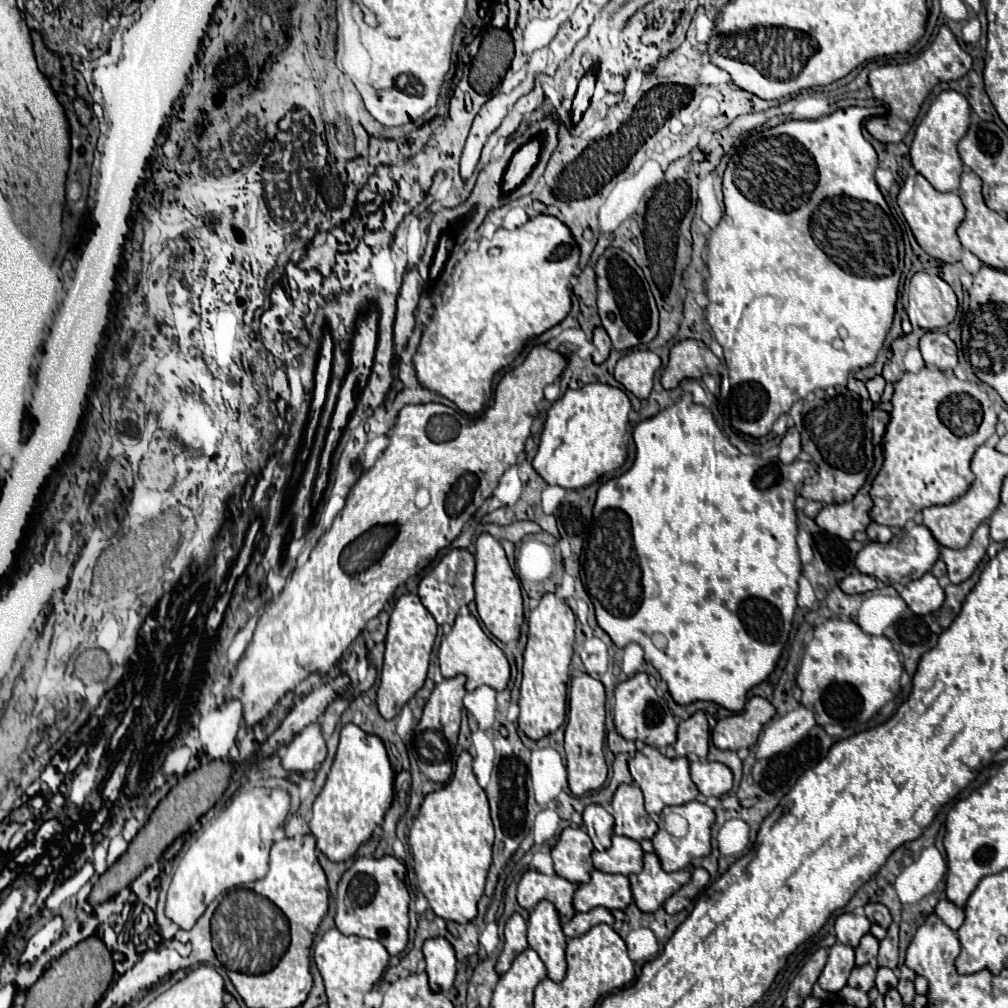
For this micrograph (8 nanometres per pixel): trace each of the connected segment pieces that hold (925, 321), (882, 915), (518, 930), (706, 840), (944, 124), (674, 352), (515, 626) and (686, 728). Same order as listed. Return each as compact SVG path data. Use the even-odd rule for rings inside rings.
M927 272L913 274L909 282L909 304L907 314L913 328L937 330L953 322L957 314L957 296L949 290L947 282L941 280L941 288Z
M869 902L869 904L865 906L865 914L867 914L867 918L869 918L871 922L881 924L883 928L889 928L889 924L891 924L889 908L887 908L885 904L881 904L881 902Z
M513 914L505 924L503 950L501 950L497 964L495 964L495 970L499 972L499 976L505 974L511 968L513 958L527 948L527 936L525 934L527 934L527 922L519 914Z
M693 800L693 802L687 802L687 804L683 804L683 806L667 806L667 808L661 812L659 818L661 818L661 820L659 820L659 832L651 838L651 842L653 842L653 848L655 848L655 856L659 858L661 868L663 868L665 872L683 870L683 868L687 868L687 866L691 864L693 858L701 858L701 856L707 856L707 854L711 852L711 824L713 824L715 814L713 814L713 810L711 810L707 804L701 804L701 802ZM671 812L681 814L681 816L689 822L689 832L687 832L687 836L675 838L675 836L671 836L671 834L665 830L665 816L671 814Z
M943 90L931 104L925 118L919 122L913 142L911 142L911 162L913 168L925 176L931 186L939 192L957 192L963 162L957 154L957 142L965 136L971 122L971 108L963 94L955 90Z
M681 340L669 352L669 364L661 376L665 390L675 388L683 378L716 375L720 360L701 340Z
M483 532L475 542L475 604L479 618L487 626L487 630L499 638L503 644L519 638L519 626L523 622L523 598L521 598L521 586L519 578L511 570L505 550L501 548L499 540L495 540L491 534Z
M695 712L687 720L683 720L677 730L677 740L685 746L687 752L693 752L699 758L705 758L707 746L709 746L709 724L705 714Z

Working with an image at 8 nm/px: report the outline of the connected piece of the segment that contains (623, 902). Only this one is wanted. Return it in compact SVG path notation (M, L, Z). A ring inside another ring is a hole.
M591 870L591 880L587 884L579 884L575 890L573 908L577 912L589 912L597 906L607 910L623 910L631 900L633 898L627 876Z

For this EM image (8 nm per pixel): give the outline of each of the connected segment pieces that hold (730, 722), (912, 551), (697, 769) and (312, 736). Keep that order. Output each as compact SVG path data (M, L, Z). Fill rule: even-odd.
M753 696L745 710L727 718L721 718L713 728L713 744L721 750L739 750L755 746L761 728L775 716L775 708L769 700Z
M915 524L913 528L895 534L885 544L869 542L855 558L855 568L867 576L875 576L875 580L883 584L897 586L897 584L909 584L911 580L919 580L925 572L931 570L937 556L939 556L939 544L931 536L931 532L923 524Z
M691 762L691 780L705 796L721 796L731 790L733 774L721 762Z
M309 724L299 736L295 736L287 746L279 750L281 766L287 772L307 774L313 772L327 756L325 740L321 736L319 724Z

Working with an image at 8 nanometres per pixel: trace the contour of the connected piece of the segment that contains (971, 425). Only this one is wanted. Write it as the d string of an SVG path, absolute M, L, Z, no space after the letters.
M921 368L917 374L905 372L903 378L895 382L891 404L891 418L883 436L883 466L871 486L871 520L889 528L903 528L921 508L951 504L971 488L975 482L975 474L971 472L975 448L983 446L995 434L997 412L987 394L973 382L963 382L939 368Z

